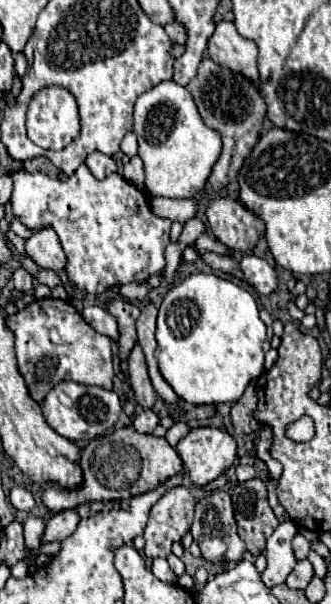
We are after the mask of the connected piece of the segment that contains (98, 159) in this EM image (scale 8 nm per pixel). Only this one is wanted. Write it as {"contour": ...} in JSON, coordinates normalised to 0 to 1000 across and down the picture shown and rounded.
{"contour":[[[296,250],[278,253],[278,257],[260,263],[260,273],[266,273],[266,280],[278,283],[278,290],[284,290],[290,296],[314,296],[314,293],[350,286],[350,267],[344,267],[338,260],[314,257],[314,253],[296,253]]]}

